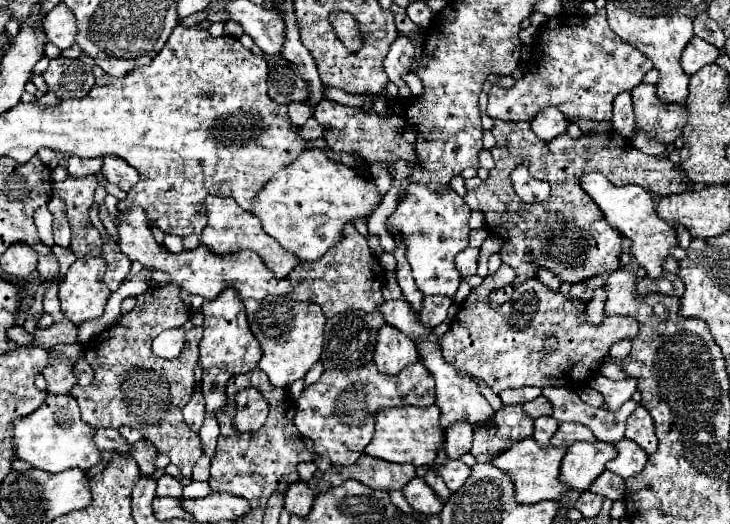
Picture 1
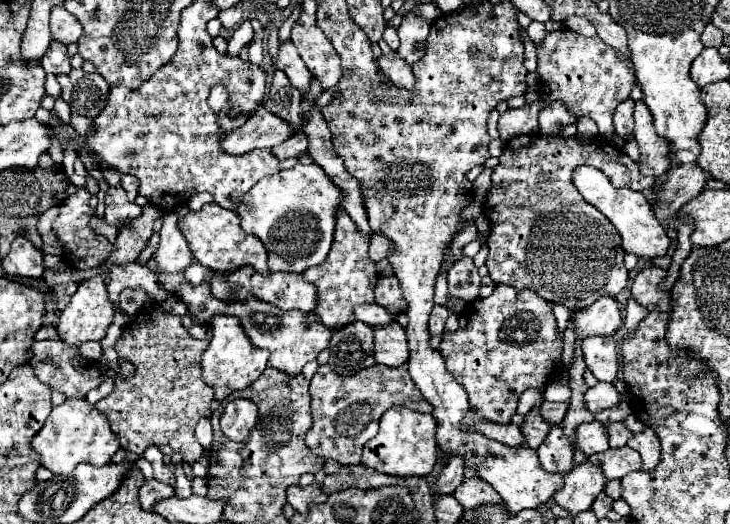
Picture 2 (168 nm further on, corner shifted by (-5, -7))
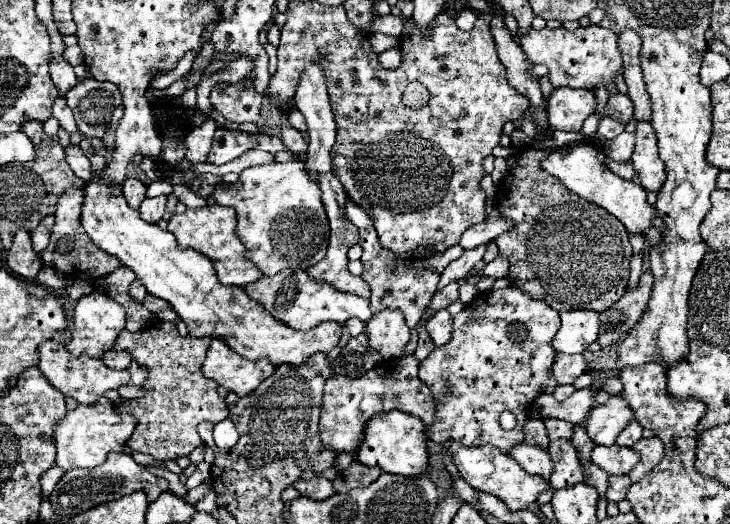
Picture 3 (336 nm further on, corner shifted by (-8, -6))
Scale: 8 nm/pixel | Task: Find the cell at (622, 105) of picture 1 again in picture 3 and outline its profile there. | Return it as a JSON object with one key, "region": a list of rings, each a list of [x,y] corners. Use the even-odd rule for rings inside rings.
{"region":[[[612,92],[612,96],[606,102],[604,114],[622,122],[622,124],[628,124],[632,120],[632,100],[626,94]]]}

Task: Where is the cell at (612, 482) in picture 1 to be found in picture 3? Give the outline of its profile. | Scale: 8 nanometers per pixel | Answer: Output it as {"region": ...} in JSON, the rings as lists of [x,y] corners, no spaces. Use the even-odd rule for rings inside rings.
{"region":[[[608,476],[608,490],[606,490],[606,498],[610,502],[620,502],[626,498],[626,492],[630,488],[630,478],[628,476]]]}

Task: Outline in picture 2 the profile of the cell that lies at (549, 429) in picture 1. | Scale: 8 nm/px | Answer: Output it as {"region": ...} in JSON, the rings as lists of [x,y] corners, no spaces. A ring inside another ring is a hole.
{"region":[[[553,425],[549,435],[545,437],[545,443],[537,449],[539,461],[547,471],[569,471],[573,467],[573,447],[563,433],[561,425]]]}

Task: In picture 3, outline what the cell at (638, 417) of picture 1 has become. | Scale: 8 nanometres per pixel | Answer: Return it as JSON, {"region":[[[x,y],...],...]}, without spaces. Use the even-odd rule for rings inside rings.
{"region":[[[656,436],[642,438],[634,444],[634,450],[640,454],[640,462],[628,472],[628,476],[632,482],[638,482],[664,458],[664,442]]]}

